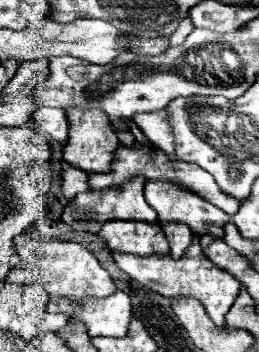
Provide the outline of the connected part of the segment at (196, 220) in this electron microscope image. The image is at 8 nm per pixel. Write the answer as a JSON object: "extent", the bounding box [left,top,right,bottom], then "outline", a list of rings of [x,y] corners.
{"extent":[144,183,230,239],"outline":[[[146,183],[144,185],[144,197],[148,201],[148,205],[158,213],[158,223],[166,225],[166,223],[186,223],[194,235],[202,237],[202,235],[212,235],[216,239],[222,239],[224,231],[224,223],[230,221],[230,217],[224,211],[218,211],[218,207],[212,207],[210,203],[206,203],[204,199],[200,199],[198,195],[182,189],[182,187],[174,187],[172,183]]]}

